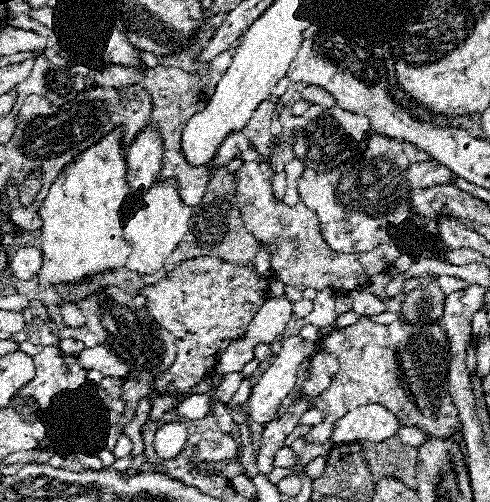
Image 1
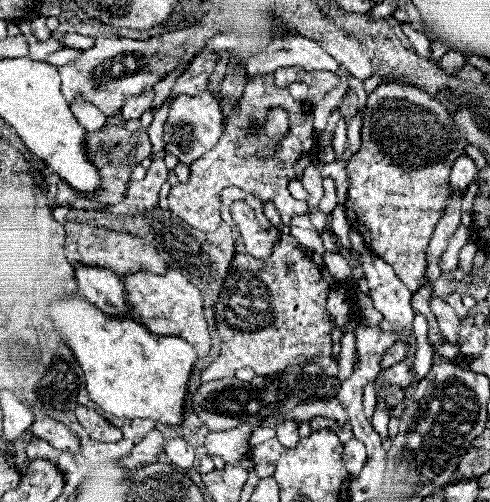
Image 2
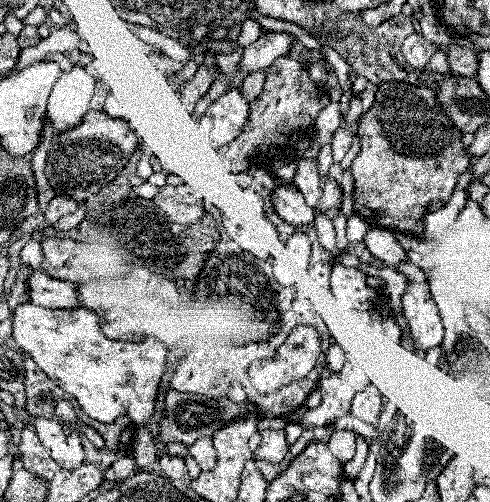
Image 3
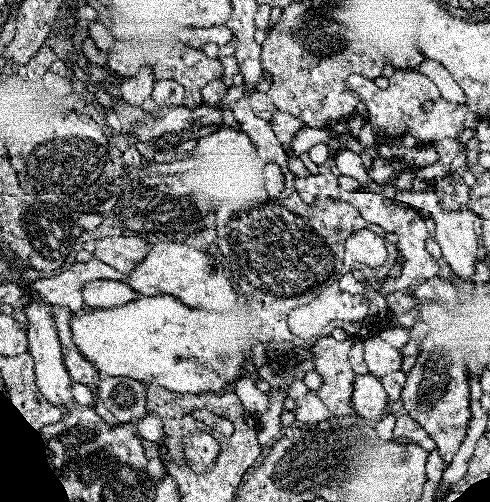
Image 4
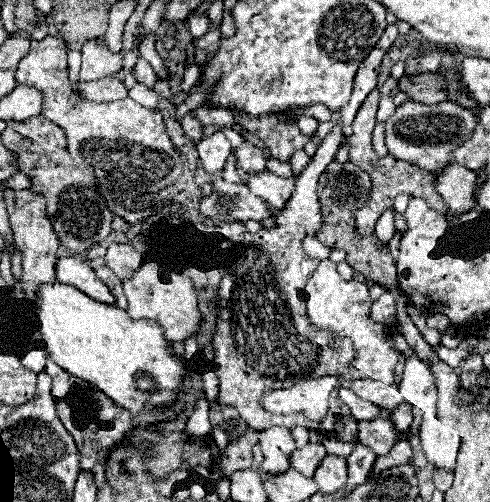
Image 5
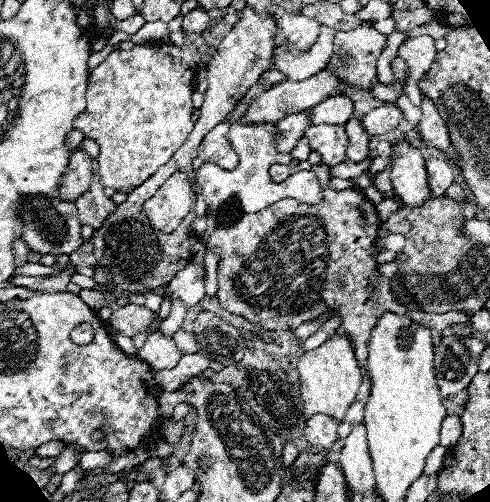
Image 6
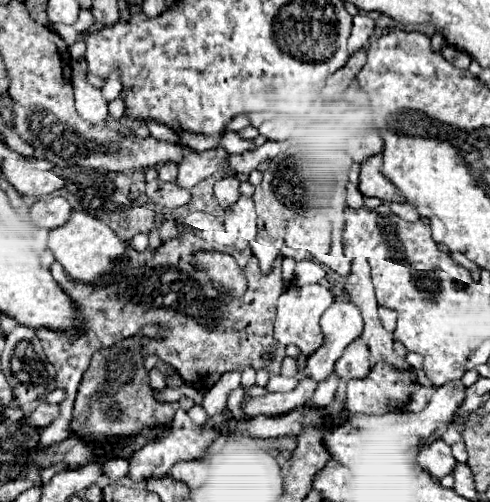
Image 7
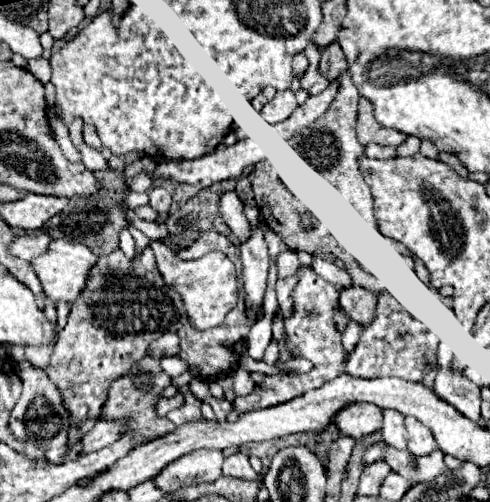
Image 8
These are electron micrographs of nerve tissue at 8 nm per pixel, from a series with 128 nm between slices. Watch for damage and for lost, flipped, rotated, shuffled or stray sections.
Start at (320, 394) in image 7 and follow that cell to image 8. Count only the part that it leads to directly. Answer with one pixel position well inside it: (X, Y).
(352, 335)

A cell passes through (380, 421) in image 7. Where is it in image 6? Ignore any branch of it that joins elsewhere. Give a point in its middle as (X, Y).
(294, 67)

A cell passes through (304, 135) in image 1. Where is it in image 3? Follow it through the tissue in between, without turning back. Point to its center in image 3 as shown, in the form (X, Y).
(221, 123)

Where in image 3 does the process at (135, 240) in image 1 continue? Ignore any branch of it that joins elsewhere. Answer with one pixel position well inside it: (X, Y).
(138, 308)

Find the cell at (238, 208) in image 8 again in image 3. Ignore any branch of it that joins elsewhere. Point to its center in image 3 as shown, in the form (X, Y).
(253, 85)

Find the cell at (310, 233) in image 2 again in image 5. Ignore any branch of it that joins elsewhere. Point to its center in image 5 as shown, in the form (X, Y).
(231, 202)

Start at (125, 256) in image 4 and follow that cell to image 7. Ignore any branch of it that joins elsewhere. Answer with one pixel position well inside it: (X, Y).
(50, 213)

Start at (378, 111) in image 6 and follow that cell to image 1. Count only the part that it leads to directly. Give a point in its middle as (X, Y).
(101, 358)

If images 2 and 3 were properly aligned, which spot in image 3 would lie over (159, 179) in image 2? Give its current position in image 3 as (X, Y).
(142, 195)

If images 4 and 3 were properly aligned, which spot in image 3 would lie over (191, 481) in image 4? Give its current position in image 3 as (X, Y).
(49, 463)

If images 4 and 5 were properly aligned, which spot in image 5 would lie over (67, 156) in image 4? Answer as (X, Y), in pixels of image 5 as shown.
(130, 160)

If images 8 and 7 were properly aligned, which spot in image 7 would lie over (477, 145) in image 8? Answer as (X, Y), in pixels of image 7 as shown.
(453, 218)

